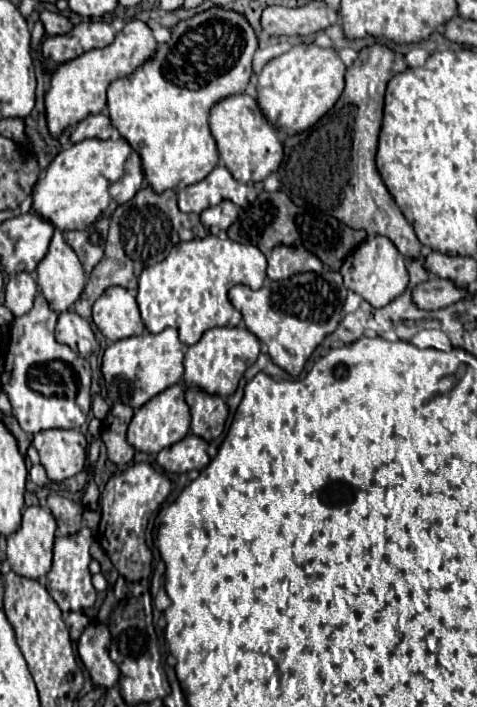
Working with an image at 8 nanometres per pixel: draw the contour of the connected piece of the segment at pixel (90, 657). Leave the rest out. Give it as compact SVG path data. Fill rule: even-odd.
M90 623L78 639L78 655L96 687L110 689L118 683L120 671L108 655L110 631L104 623Z

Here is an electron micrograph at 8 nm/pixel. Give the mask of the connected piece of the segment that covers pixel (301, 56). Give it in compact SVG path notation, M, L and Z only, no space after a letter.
M314 43L294 45L290 51L268 61L260 71L256 79L258 107L276 129L288 135L302 133L334 107L344 89L344 71L346 67L334 49L322 49Z

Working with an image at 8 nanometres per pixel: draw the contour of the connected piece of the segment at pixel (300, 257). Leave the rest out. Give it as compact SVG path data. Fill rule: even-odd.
M278 245L278 247L274 247L272 257L268 259L268 277L272 281L280 281L280 279L292 277L296 273L320 271L322 267L324 265L316 255L312 255L304 249Z

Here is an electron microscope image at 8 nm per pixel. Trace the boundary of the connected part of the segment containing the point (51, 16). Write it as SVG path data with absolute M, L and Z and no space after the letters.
M42 11L40 19L44 23L44 29L48 35L64 35L72 29L72 23L68 17L60 15L60 13L50 13L50 11Z

